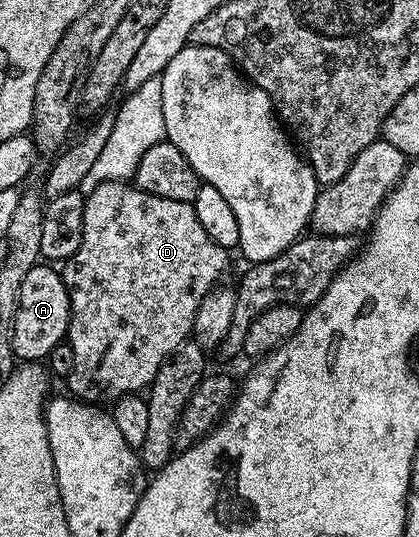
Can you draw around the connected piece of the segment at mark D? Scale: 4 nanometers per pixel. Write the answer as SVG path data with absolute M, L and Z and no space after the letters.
M123 179L103 181L97 188L90 190L86 194L84 203L84 221L83 230L80 233L80 245L77 247L76 253L65 261L61 269L61 276L71 304L71 322L67 324L66 340L73 347L73 371L69 371L69 375L65 379L65 385L68 389L66 392L72 398L95 403L100 400L98 397L114 399L124 393L139 393L146 390L157 375L158 369L167 363L176 349L192 336L197 307L201 307L201 299L205 299L208 290L216 284L215 279L226 265L227 257L229 257L228 250L214 245L209 239L209 235L205 235L205 227L201 227L201 219L197 219L197 211L192 202L167 199L161 195L147 193L146 190L140 189L137 184L128 183Z

